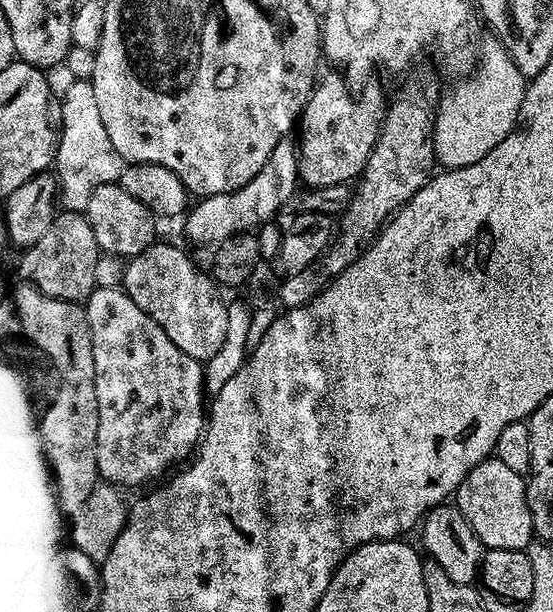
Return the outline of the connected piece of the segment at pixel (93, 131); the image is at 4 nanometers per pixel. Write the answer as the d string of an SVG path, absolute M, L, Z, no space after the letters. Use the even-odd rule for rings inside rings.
M92 80L77 81L69 90L65 97L60 98L61 103L61 142L57 148L57 159L55 165L55 176L60 188L69 193L76 189L88 191L99 187L103 183L117 183L121 180L121 173L124 171L127 162L115 147L111 147L111 138L107 136L107 131L103 128L103 119L99 119L99 111L95 107L95 91Z

